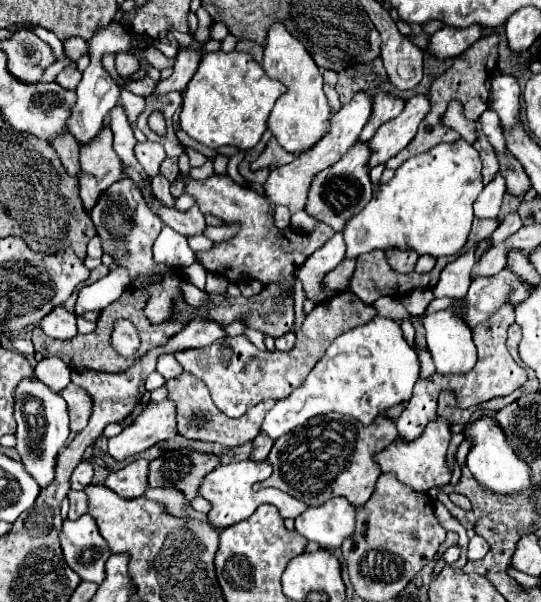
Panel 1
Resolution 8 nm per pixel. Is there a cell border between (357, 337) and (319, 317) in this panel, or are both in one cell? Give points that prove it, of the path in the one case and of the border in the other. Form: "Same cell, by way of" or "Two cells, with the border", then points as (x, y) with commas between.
Two cells, with the border (292, 393), (302, 386), (308, 374), (324, 357), (330, 344), (340, 334), (344, 334), (344, 332), (356, 328), (356, 326), (363, 326), (377, 316)

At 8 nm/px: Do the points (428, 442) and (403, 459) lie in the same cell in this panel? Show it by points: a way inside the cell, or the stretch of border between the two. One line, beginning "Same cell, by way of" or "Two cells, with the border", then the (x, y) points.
Same cell, by way of (416, 450)

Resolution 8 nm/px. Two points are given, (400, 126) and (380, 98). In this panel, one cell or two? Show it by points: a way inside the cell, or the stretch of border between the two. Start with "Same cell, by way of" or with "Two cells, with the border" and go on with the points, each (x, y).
Two cells, with the border (368, 143), (382, 124), (400, 115), (405, 102)

